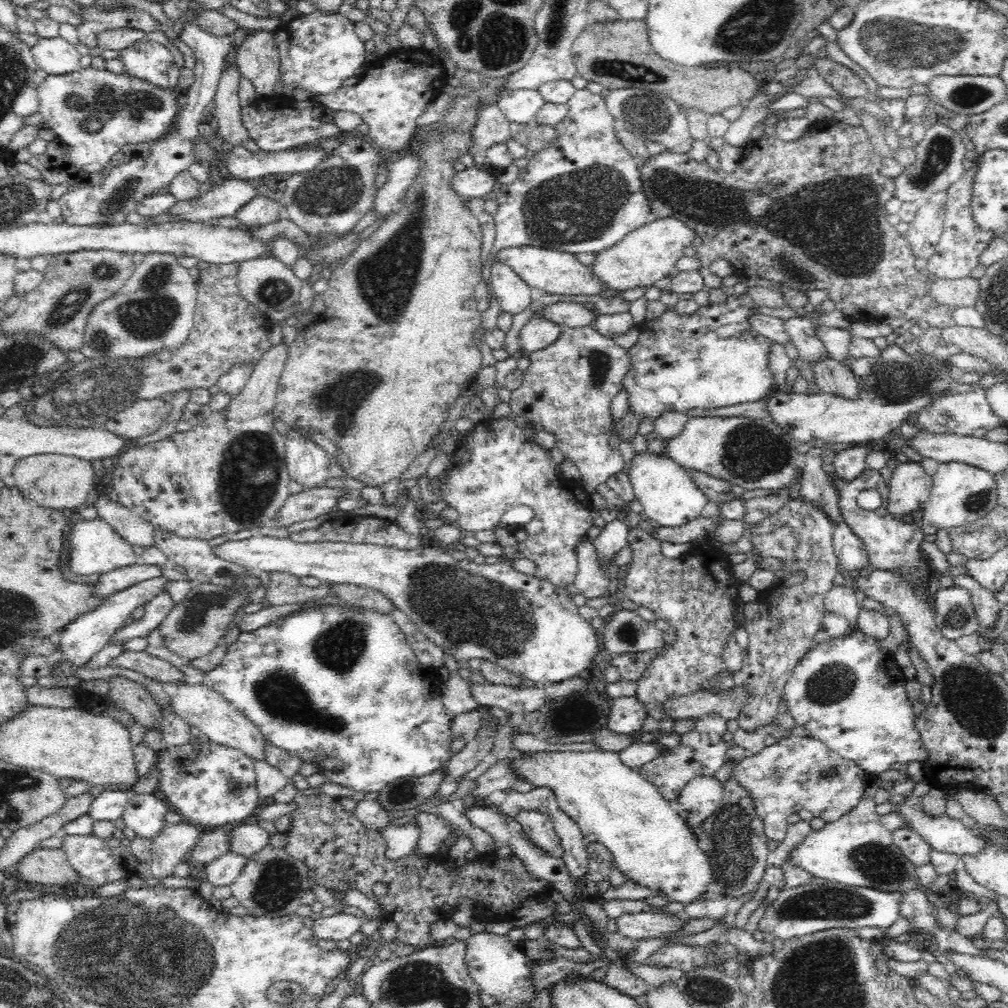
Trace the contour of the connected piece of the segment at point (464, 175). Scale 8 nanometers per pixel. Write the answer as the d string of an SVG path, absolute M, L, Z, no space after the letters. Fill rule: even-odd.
M471 167L462 172L456 172L450 182L450 187L463 199L487 198L491 195L494 184L496 181L492 173Z

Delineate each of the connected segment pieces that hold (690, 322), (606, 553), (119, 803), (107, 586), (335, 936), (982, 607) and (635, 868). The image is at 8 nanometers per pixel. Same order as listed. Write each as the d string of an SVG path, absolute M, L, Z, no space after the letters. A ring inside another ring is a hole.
M729 292L725 303L700 306L698 307L698 310L696 310L694 314L690 314L690 316L678 314L673 307L670 307L664 312L664 314L660 314L658 318L644 320L639 326L640 336L638 337L636 344L627 350L628 357L630 357L630 361L632 361L632 366L630 366L628 374L626 374L624 380L622 380L622 389L628 393L628 407L630 408L630 411L632 411L632 414L634 414L639 420L650 418L650 420L656 421L666 412L680 412L687 414L688 412L696 411L700 408L702 408L702 410L727 408L728 406L736 404L756 403L763 399L766 400L768 396L775 391L774 377L772 377L772 373L768 370L767 352L770 350L772 341L768 340L765 336L758 334L749 322L749 314L755 313L758 308L759 306L754 303L752 297L750 297L748 293L738 295Z
M621 516L602 528L597 538L592 542L601 564L607 564L614 554L628 545L628 532L630 529L626 524L626 520Z
M130 789L127 791L107 790L94 797L88 810L88 814L95 821L113 821L118 820L123 815L128 801L135 793Z
M134 563L130 566L101 574L99 580L94 582L94 595L108 598L111 594L120 592L133 584L158 578L162 574L162 568L166 565L155 566Z
M337 913L334 916L317 918L312 926L316 940L348 940L352 934L360 931L362 920L352 914Z
M958 575L953 578L954 587L966 589L972 595L972 605L976 611L981 628L992 628L998 620L998 614L1003 604L1000 604L994 595L995 592L984 588L970 575Z
M534 751L519 753L511 758L511 765L520 781L530 782L533 788L549 788L558 806L574 819L591 845L603 845L613 857L619 871L639 885L656 891L666 901L688 905L704 899L708 884L714 881L714 872L708 855L700 848L699 839L674 808L673 802L660 796L660 791L648 782L638 770L628 768L619 753L604 751Z

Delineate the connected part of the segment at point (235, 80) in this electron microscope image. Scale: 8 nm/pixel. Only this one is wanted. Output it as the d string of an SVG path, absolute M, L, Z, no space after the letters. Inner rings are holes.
M234 62L222 70L213 101L214 109L210 112L218 118L221 140L234 147L245 146L250 138L240 117L243 106L239 103L237 90L242 77Z

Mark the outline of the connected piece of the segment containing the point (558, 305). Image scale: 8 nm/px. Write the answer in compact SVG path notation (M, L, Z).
M556 302L545 306L542 315L565 329L591 326L596 312L588 309L584 303Z

